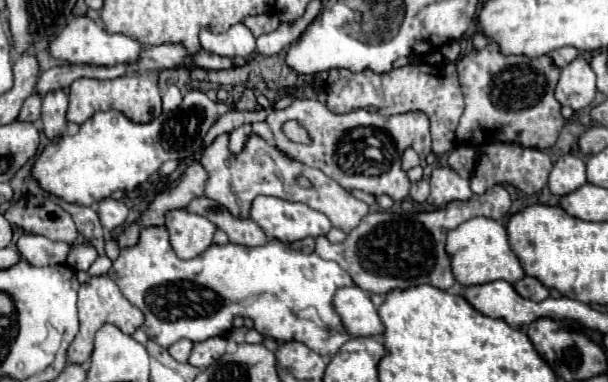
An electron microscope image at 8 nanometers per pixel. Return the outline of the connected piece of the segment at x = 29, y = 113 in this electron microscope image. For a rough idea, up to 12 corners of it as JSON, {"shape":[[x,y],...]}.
{"shape":[[30,95],[18,121],[36,123],[40,119],[40,95]]}

